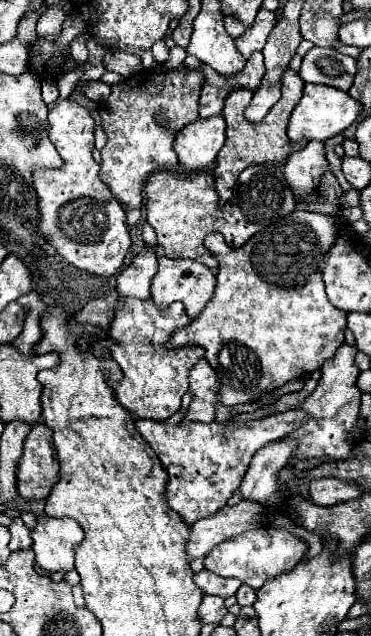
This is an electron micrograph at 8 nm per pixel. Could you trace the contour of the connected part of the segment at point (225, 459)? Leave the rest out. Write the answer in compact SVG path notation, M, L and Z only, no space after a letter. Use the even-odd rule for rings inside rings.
M301 409L275 413L257 421L227 421L227 423L179 423L165 425L159 421L135 421L137 431L157 453L165 471L169 473L167 501L173 511L177 511L187 525L197 519L213 515L221 509L233 491L241 485L241 479L251 463L257 449L265 447L269 441L277 441L295 431L303 421L305 413Z

